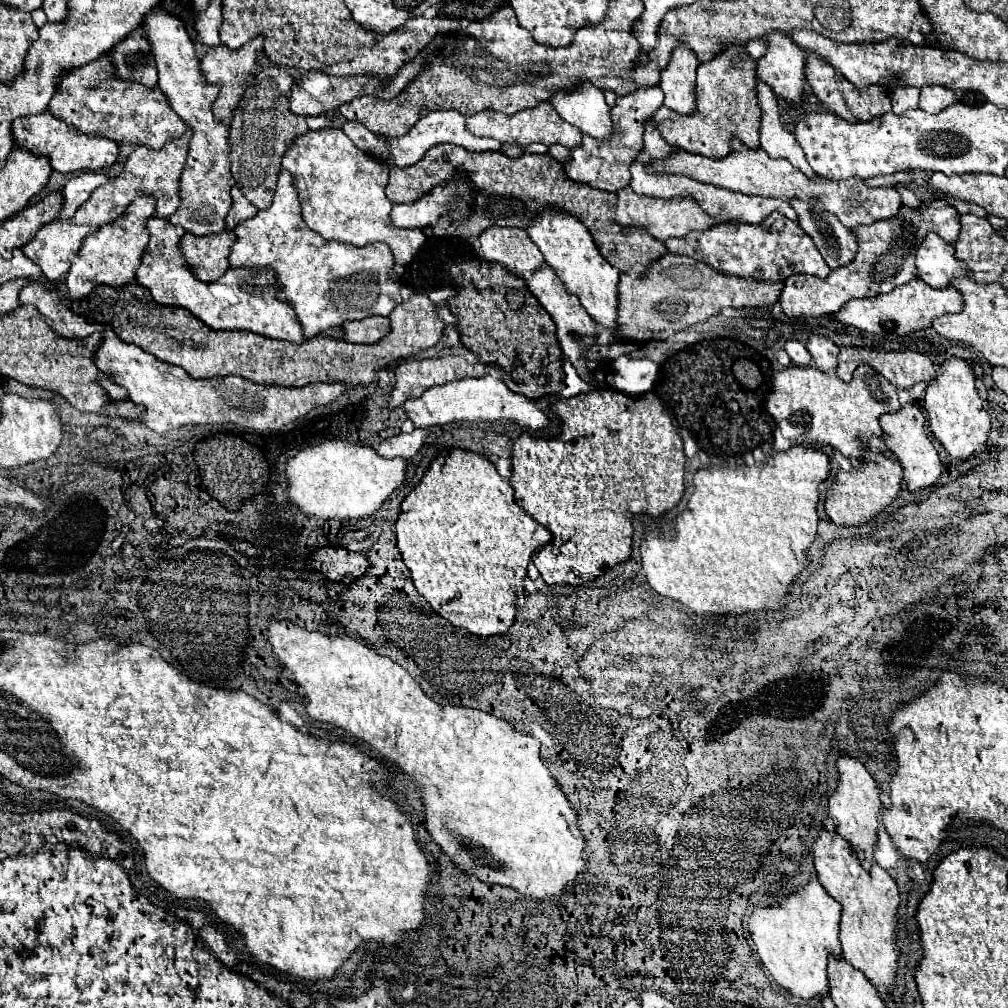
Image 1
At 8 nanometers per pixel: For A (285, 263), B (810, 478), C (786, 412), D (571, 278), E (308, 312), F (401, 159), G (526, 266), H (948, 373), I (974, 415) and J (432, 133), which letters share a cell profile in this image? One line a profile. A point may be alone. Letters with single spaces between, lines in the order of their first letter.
A E
B
C
D
F J
G
H I

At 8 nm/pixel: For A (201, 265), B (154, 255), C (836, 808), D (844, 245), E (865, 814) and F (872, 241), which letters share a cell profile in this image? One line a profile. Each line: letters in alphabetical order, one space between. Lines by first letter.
A
B
C E
D
F

